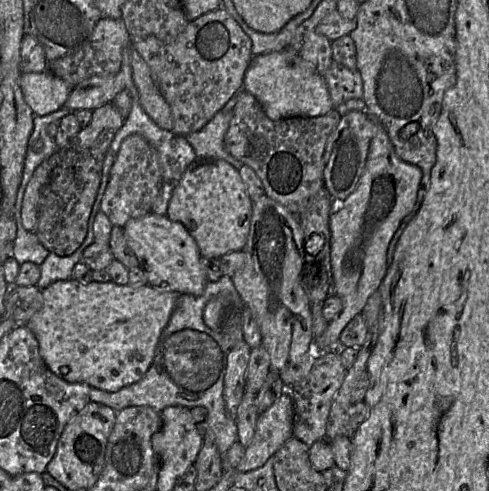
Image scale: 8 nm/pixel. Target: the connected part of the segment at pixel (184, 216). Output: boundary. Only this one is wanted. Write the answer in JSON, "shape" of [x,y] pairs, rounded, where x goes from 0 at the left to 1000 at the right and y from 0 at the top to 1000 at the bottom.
{"shape":[[[403,320],[358,381],[342,440],[380,462],[413,523],[448,527],[468,513],[497,509],[511,470],[515,422],[503,377],[481,340],[456,324]]]}

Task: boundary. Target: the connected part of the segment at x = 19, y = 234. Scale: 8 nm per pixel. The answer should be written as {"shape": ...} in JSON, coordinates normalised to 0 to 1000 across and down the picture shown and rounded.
{"shape":[[[31,430],[35,460],[25,523],[43,540],[49,534],[67,534],[84,540],[102,515],[80,491],[67,470],[55,470],[43,450],[41,432]]]}

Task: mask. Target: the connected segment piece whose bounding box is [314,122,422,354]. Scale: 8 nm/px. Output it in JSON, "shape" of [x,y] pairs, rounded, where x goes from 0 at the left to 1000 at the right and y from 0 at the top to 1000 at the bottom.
{"shape":[[[769,248],[744,348],[728,385],[701,420],[675,438],[675,530],[681,599],[697,607],[701,627],[642,695],[644,721],[689,715],[695,680],[736,640],[753,607],[775,587],[791,554],[791,509],[820,450],[840,434],[853,405],[863,350],[810,314],[787,263]]]}

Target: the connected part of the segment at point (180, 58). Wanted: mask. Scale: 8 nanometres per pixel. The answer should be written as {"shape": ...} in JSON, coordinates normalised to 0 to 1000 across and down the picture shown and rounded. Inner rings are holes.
{"shape":[[[456,16],[425,24],[387,45],[352,84],[333,84],[309,71],[272,79],[272,96],[305,134],[317,173],[350,222],[350,267],[374,279],[411,265],[462,214],[497,173],[501,147],[515,120],[511,77]]]}

